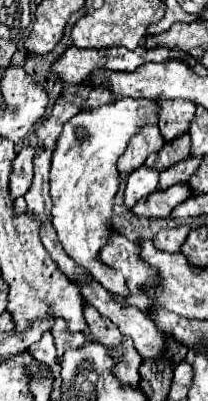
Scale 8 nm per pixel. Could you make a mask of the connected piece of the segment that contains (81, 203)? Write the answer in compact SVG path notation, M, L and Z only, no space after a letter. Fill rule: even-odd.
M121 98L113 104L79 112L75 118L71 118L57 140L55 154L51 160L51 224L57 232L57 238L63 246L63 250L79 264L83 266L107 292L129 298L129 288L125 284L125 278L119 270L103 264L99 260L99 252L103 246L107 246L111 234L115 232L111 214L113 214L113 198L119 190L119 172L117 172L117 158L125 152L127 142L141 130L145 124L155 124L159 116L159 106L153 100L147 98ZM85 128L87 138L83 142L77 142L75 130Z

